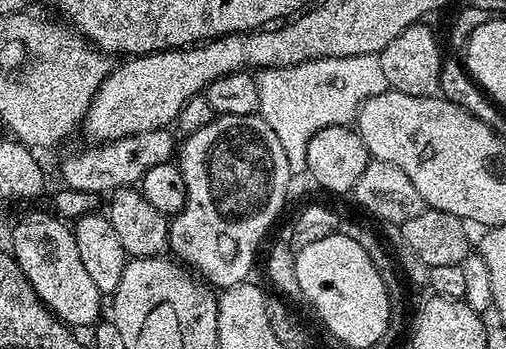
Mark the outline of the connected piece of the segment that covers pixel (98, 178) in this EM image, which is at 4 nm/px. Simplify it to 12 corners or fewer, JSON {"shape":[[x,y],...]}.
{"shape":[[169,129],[92,144],[62,162],[63,183],[110,194],[175,155]]}

